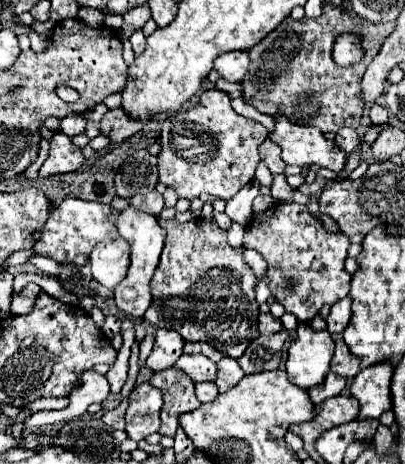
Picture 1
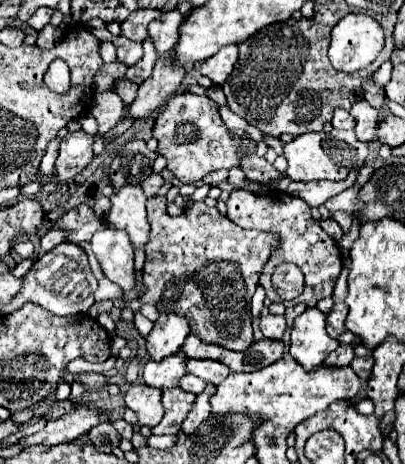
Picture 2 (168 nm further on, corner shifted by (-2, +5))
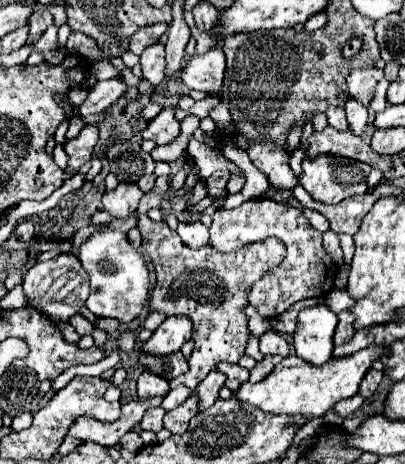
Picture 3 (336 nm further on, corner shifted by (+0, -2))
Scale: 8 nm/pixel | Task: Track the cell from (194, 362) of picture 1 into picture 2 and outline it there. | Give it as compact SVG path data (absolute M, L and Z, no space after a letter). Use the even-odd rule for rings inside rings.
M176 353L170 357L164 357L162 361L148 361L144 365L142 379L148 387L156 389L170 389L176 387L180 377L184 377L188 371L184 369L184 353Z

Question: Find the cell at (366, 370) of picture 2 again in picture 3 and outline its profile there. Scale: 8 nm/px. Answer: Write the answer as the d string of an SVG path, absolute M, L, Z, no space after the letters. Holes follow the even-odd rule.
M370 368L370 372L366 372L366 376L360 382L360 396L362 398L370 398L374 394L374 390L378 388L380 380L382 380L382 372Z

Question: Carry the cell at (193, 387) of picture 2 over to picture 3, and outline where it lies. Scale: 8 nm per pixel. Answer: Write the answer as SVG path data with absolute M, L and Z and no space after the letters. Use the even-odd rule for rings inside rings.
M184 386L172 388L172 390L164 396L164 400L162 400L162 408L164 408L164 410L172 410L172 408L180 406L180 404L182 404L186 398L190 398L190 396L192 396L190 388L184 388Z

